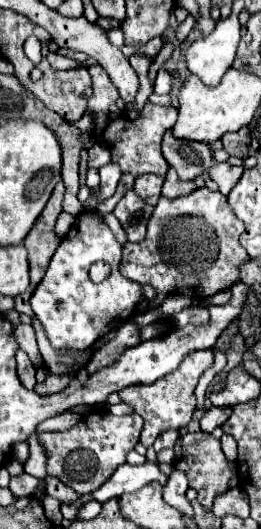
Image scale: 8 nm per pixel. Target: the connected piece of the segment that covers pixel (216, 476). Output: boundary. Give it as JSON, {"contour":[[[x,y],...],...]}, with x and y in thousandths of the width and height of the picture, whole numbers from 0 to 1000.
{"contour":[[[713,819],[690,826],[690,834],[667,845],[674,860],[667,860],[667,887],[705,890],[720,902],[720,917],[759,932],[759,951],[812,970],[812,951],[828,936],[851,936],[881,924],[881,905],[904,898],[897,879],[858,864],[851,849],[843,849],[843,834],[820,830],[797,819]]]}

